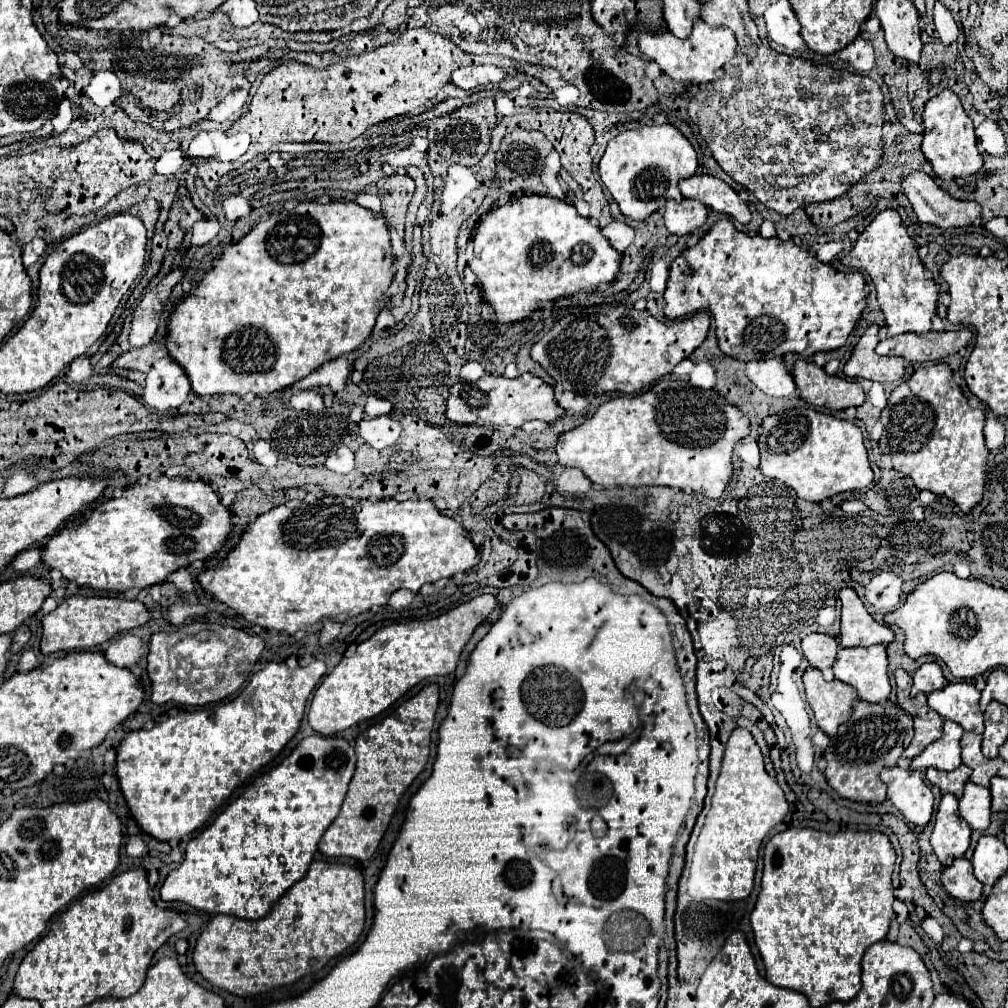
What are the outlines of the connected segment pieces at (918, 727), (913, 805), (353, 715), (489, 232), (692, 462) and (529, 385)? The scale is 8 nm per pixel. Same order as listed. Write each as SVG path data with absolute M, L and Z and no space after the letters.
M897 668L893 676L895 676L895 682L897 682L897 704L907 714L911 714L913 722L915 722L915 736L913 736L909 748L903 752L903 756L911 760L917 754L921 754L927 744L931 744L933 740L941 738L943 718L929 708L927 696L923 696L923 694L911 696L909 694L909 688L913 686L913 680L905 670Z
M905 768L881 770L881 780L887 784L887 798L895 808L917 826L925 826L933 816L933 792L923 780L923 772Z
M481 594L471 602L441 614L439 618L381 628L369 640L357 646L357 654L353 658L343 658L335 670L325 676L311 700L307 714L309 726L323 736L337 734L357 722L381 714L421 680L455 672L463 646L471 638L473 630L495 610L495 606L495 596Z
M523 196L515 198L489 212L485 222L477 228L473 238L473 260L471 270L477 276L477 286L483 298L495 308L497 322L509 324L527 318L531 312L539 310L543 302L571 296L585 288L597 288L599 284L609 284L619 272L621 254L609 244L597 226L577 214L575 206L561 202L551 196Z
M659 380L651 390L635 396L619 396L601 404L597 412L581 426L565 432L557 440L561 466L575 466L599 486L673 486L693 490L705 498L721 498L731 476L733 446L751 430L751 418L737 406L729 404L715 390L701 390L685 380Z
M521 374L515 380L503 376L483 376L477 382L457 382L451 388L447 400L447 418L455 424L479 424L479 426L513 426L521 428L527 420L553 422L565 414L565 410L553 400L553 388L533 374Z

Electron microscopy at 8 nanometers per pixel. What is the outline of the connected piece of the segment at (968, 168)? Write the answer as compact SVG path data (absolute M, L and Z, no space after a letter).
M943 90L941 94L933 96L927 104L925 104L925 112L923 112L923 154L925 160L931 164L933 174L941 180L951 180L951 178L967 178L975 172L981 170L983 166L983 156L977 150L977 140L975 140L975 132L973 132L973 122L971 118L965 114L961 100L957 98L957 94L953 94L951 90Z

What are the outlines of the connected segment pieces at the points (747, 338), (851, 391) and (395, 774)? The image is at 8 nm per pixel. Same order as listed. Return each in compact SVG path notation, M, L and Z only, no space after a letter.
M721 218L695 246L687 248L673 260L669 268L663 312L669 320L677 320L699 310L709 312L717 322L717 342L721 352L735 360L751 362L783 356L787 352L809 358L815 352L835 350L847 342L867 306L863 288L865 278L861 272L843 274L833 266L819 262L793 240L775 244L775 238L767 240L759 234L739 232L729 218Z
M797 360L793 368L793 380L805 402L823 406L829 410L845 410L849 406L861 406L865 400L859 382L851 382L839 376L825 374L823 368L807 360Z
M429 684L419 694L403 702L397 708L397 716L387 716L357 736L357 770L351 778L349 792L339 816L333 820L319 842L321 854L333 858L349 856L355 860L369 860L375 854L403 792L427 764L437 706L439 688L437 684Z

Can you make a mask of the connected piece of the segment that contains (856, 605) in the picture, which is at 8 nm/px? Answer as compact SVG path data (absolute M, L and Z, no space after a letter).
M843 588L841 598L841 646L873 646L873 644L891 644L895 634L889 626L881 626L865 610L853 588Z

